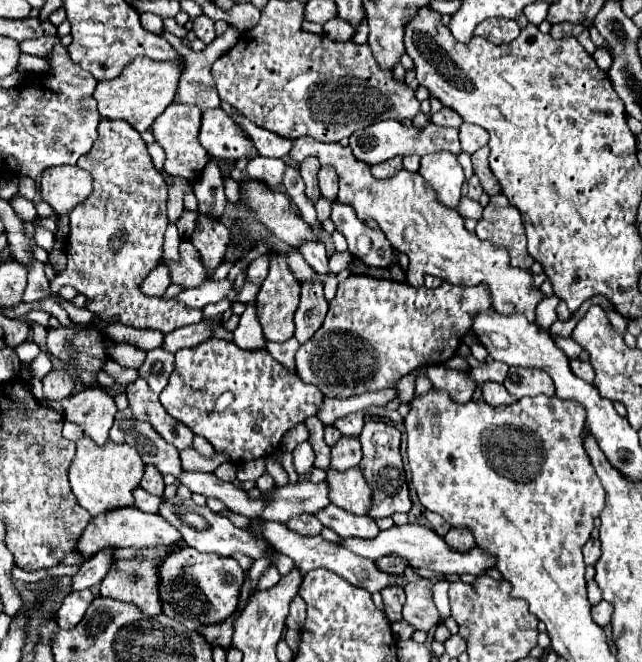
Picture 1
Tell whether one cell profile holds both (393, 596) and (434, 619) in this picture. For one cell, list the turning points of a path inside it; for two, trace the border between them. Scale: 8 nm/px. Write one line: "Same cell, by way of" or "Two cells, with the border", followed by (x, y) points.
Two cells, with the border (403, 620), (403, 606), (406, 600), (405, 586)

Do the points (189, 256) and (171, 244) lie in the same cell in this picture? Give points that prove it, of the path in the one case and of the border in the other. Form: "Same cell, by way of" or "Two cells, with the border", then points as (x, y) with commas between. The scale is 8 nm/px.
Two cells, with the border (167, 260), (178, 260), (179, 244), (181, 243), (181, 238)

